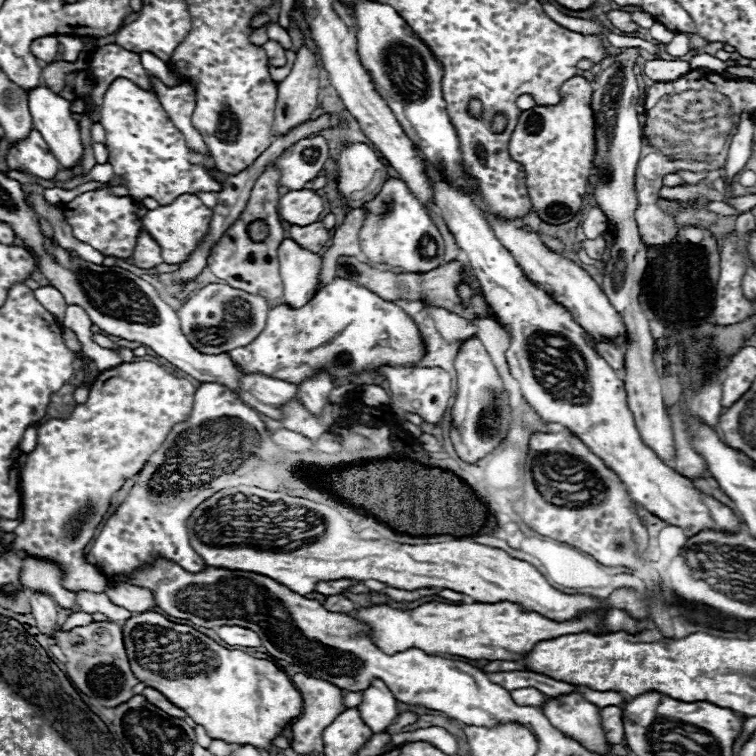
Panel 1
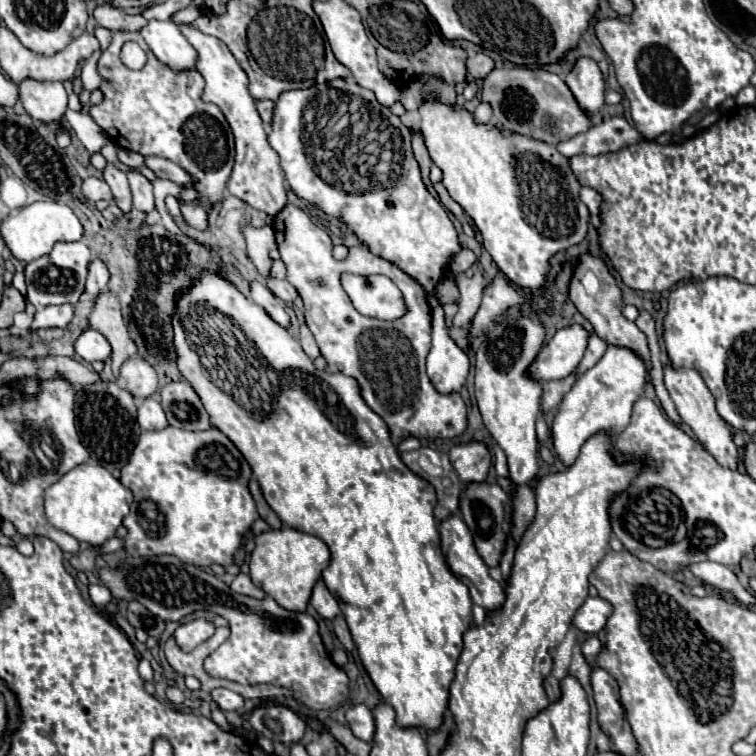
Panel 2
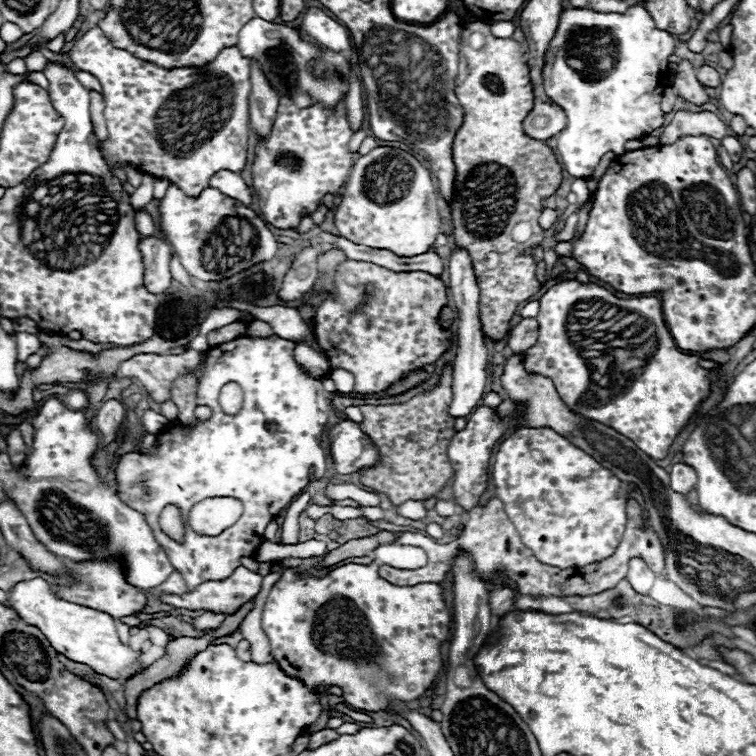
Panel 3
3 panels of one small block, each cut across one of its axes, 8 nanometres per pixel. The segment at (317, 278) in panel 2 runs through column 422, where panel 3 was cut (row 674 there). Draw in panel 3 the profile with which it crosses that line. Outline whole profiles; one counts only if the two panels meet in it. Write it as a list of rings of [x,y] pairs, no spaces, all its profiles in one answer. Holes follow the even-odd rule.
[[[386,544],[376,548],[374,562],[370,566],[344,564],[324,578],[300,576],[298,570],[286,568],[282,578],[272,586],[262,610],[262,630],[270,640],[274,660],[286,674],[302,680],[308,688],[318,688],[320,684],[340,686],[346,702],[356,710],[378,712],[386,708],[388,700],[396,698],[410,702],[420,698],[442,670],[440,644],[450,632],[452,616],[446,608],[440,584],[380,584],[378,566],[390,564],[396,568],[418,568],[424,566],[426,560],[426,552],[418,546]]]

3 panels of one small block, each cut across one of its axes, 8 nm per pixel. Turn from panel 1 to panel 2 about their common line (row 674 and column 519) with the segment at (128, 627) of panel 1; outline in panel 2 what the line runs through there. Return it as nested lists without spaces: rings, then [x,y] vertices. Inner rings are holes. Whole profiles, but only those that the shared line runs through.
[[[424,102],[422,108],[420,108],[420,116],[422,116],[422,126],[420,126],[420,130],[422,130],[422,134],[424,134],[426,148],[428,148],[430,156],[432,156],[432,160],[434,160],[434,164],[444,172],[442,184],[446,186],[448,194],[450,194],[450,196],[464,208],[464,212],[474,220],[476,228],[478,228],[480,234],[482,234],[482,240],[484,240],[482,244],[484,244],[484,248],[488,250],[488,254],[492,256],[492,260],[498,264],[500,272],[502,272],[512,284],[516,284],[516,286],[520,286],[520,288],[524,288],[524,290],[538,290],[538,288],[542,288],[542,284],[546,282],[546,274],[548,274],[548,270],[550,270],[550,258],[552,258],[556,252],[560,252],[560,250],[566,250],[566,248],[570,248],[570,246],[574,246],[574,244],[580,244],[580,242],[584,240],[586,232],[588,232],[588,218],[590,218],[590,214],[588,214],[586,204],[582,204],[582,200],[580,200],[580,196],[578,196],[580,184],[578,184],[576,176],[572,174],[572,170],[570,170],[570,166],[568,166],[568,158],[564,158],[552,144],[546,144],[546,142],[540,142],[540,140],[534,140],[534,138],[528,138],[528,136],[522,136],[522,134],[508,134],[508,136],[504,136],[504,132],[496,130],[492,124],[476,124],[476,122],[474,122],[474,116],[472,116],[468,110],[458,108],[458,106],[456,106],[456,108],[450,108],[450,106],[440,104],[440,102]]]

